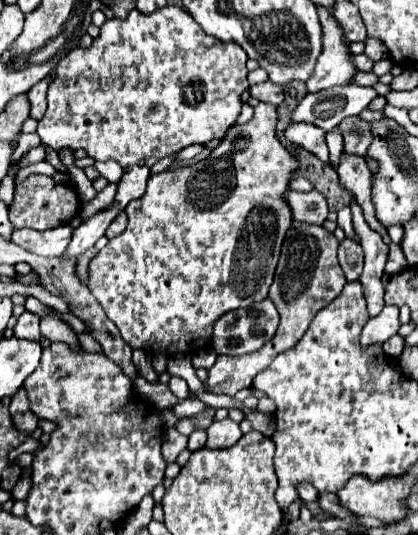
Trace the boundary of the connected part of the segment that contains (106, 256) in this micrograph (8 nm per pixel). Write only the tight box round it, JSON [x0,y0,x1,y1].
[88,102,298,356]

